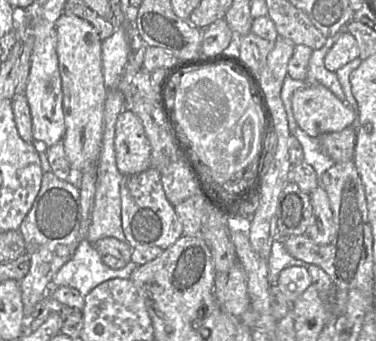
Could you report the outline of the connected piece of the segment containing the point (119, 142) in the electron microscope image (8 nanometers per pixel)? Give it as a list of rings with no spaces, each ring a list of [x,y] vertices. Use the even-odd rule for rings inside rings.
[[[123,110],[116,121],[114,149],[116,165],[123,176],[142,173],[151,167],[151,145],[140,119]]]

